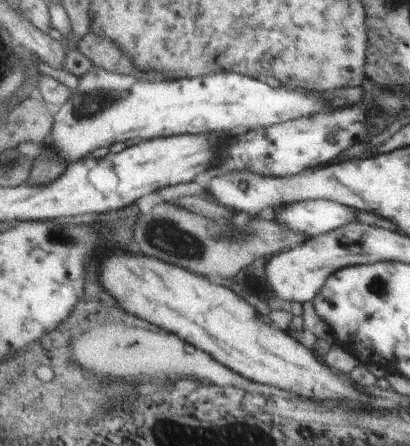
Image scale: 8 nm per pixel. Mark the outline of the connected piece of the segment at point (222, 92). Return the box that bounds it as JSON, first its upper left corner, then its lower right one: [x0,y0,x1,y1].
[39,66,329,167]

